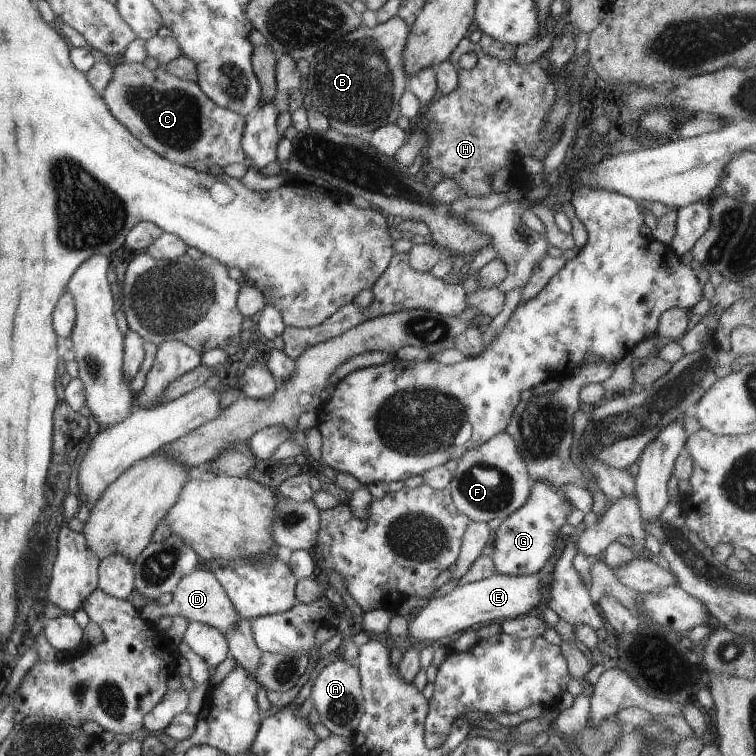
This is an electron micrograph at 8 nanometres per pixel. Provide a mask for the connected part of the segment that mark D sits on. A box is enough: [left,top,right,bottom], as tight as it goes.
[138,569,239,636]

